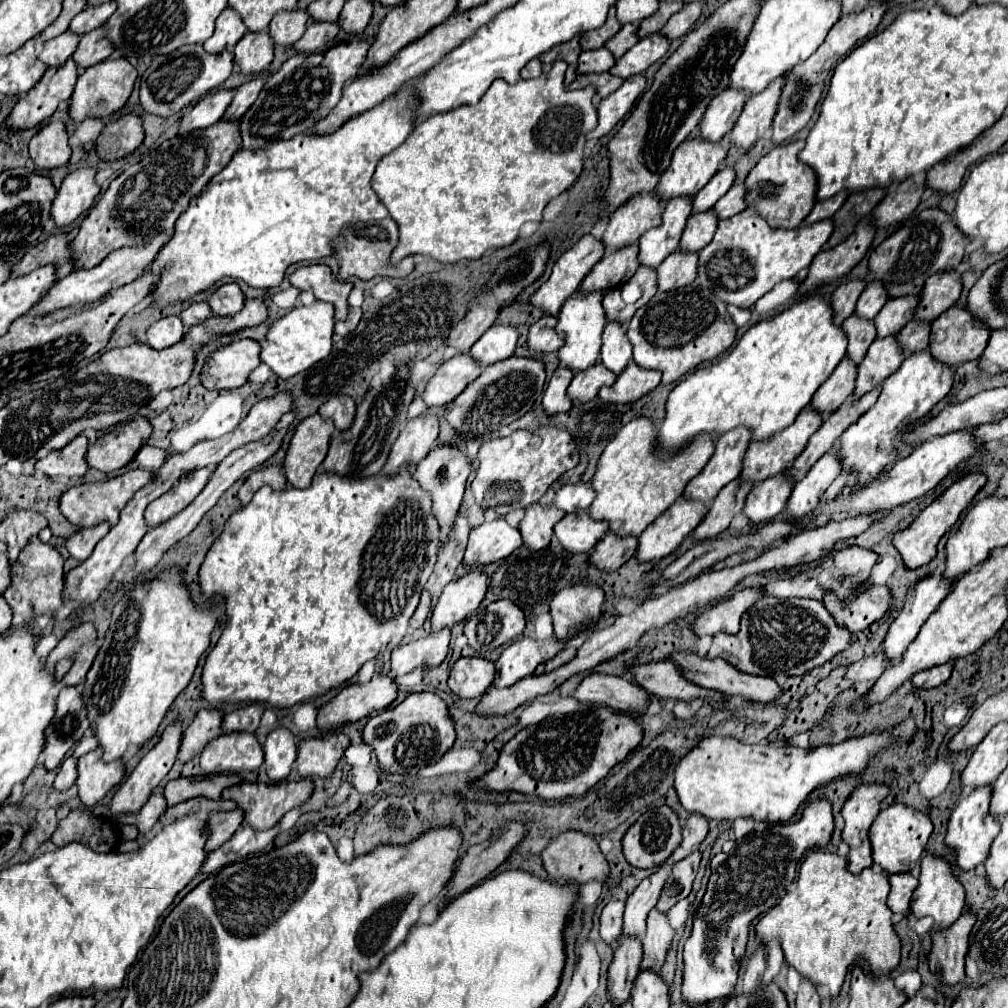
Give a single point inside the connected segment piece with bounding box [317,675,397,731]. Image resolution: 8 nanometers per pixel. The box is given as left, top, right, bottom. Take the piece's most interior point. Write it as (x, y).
(353, 703)

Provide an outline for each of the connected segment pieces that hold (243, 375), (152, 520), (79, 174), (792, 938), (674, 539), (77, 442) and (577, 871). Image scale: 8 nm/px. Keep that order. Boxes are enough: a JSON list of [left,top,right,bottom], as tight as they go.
[[201,339,261,389],[145,469,209,527],[51,169,99,229],[755,851,899,999],[637,497,709,561],[35,435,89,479],[541,831,609,885]]

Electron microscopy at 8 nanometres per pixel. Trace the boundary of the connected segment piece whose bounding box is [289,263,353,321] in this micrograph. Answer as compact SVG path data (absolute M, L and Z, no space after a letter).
M307 265L307 267L299 267L291 277L289 277L291 285L303 291L311 291L317 299L321 301L329 301L335 305L335 319L343 321L347 319L349 313L349 303L347 297L353 289L353 283L347 281L337 281L331 273L331 267L327 265Z

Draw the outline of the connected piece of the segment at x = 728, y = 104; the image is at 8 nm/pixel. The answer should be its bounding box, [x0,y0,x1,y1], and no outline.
[697,89,749,141]

